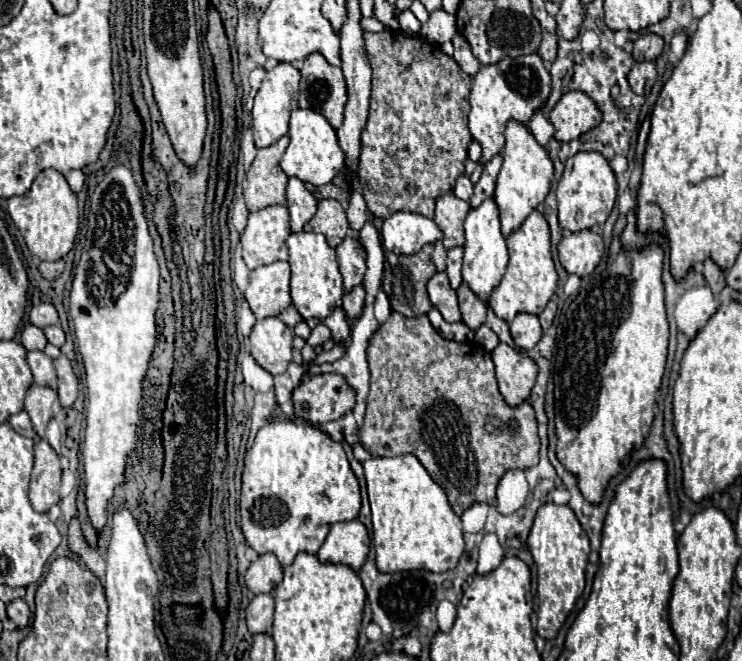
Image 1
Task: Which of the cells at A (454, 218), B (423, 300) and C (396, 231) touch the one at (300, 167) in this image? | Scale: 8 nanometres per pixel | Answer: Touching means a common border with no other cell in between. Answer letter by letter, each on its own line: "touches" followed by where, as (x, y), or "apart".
A: apart
B: apart
C: apart

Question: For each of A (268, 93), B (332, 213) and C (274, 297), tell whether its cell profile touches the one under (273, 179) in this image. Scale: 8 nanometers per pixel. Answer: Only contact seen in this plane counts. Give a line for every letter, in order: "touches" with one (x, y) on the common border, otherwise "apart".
A: touches (272, 143)
B: apart
C: apart

